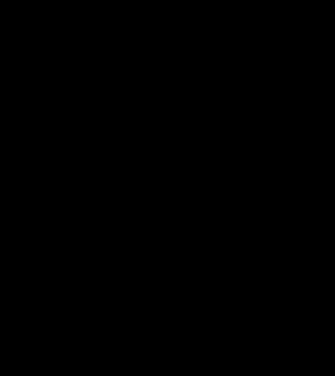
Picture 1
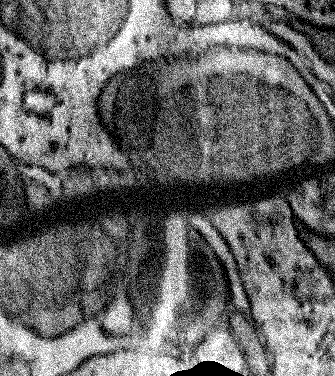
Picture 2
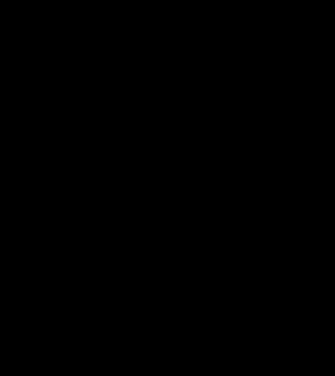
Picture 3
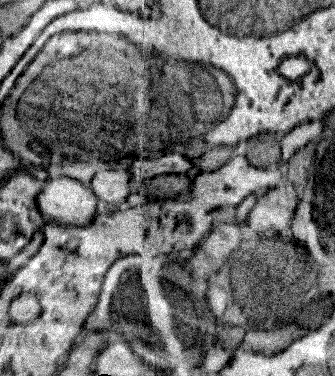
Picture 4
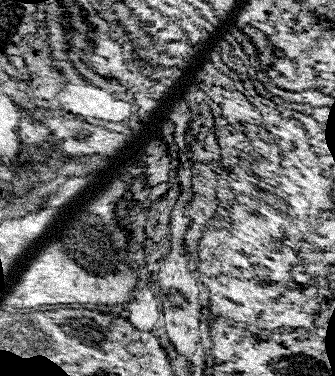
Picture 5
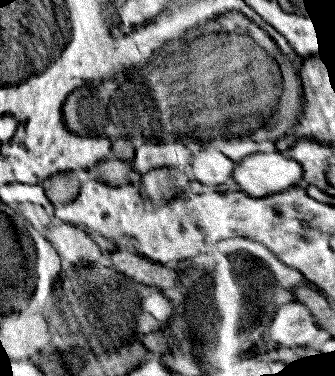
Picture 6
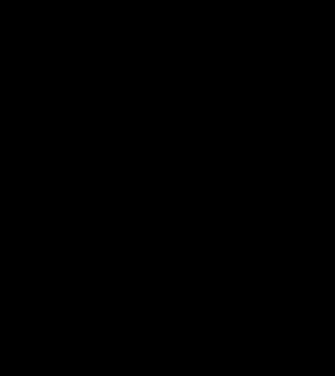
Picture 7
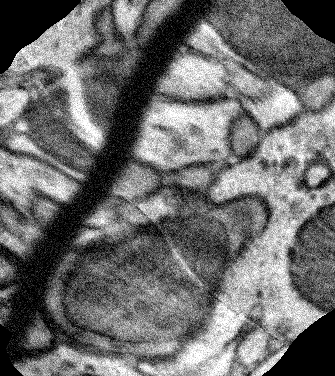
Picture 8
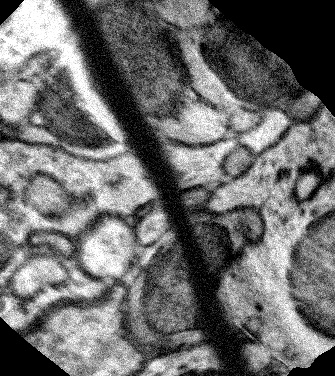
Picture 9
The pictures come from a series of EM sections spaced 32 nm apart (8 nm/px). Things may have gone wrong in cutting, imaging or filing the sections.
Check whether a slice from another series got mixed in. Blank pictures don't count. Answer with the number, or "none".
5

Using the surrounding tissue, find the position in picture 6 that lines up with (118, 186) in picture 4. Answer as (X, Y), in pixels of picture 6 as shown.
(202, 168)

